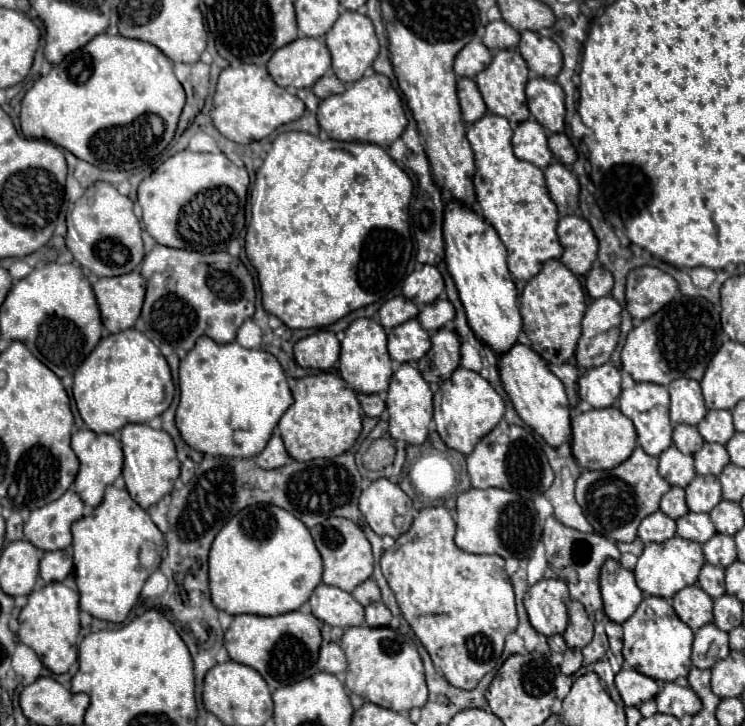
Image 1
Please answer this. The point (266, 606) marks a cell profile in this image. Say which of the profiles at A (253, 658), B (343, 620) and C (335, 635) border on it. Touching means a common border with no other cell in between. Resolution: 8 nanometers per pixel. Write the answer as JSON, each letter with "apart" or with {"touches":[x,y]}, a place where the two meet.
{"A":{"touches":[266,615]},"B":{"touches":[312,592]},"C":"apart"}

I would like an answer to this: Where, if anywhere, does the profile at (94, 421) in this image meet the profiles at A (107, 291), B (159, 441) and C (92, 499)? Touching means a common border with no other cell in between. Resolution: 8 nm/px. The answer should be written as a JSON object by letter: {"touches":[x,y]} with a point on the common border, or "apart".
{"A":{"touches":[122,330]},"B":{"touches":[131,423]},"C":{"touches":[100,432]}}

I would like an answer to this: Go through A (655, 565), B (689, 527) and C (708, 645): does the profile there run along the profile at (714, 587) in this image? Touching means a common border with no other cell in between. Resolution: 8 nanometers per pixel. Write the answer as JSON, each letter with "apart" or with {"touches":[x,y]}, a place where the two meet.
{"A":{"touches":[699,572]},"B":"apart","C":"apart"}

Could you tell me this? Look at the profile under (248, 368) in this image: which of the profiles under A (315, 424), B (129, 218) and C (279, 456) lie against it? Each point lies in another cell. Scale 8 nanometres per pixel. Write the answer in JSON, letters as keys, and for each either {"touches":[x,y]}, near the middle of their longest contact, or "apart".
{"A":{"touches":[287,407]},"B":"apart","C":{"touches":[266,442]}}

